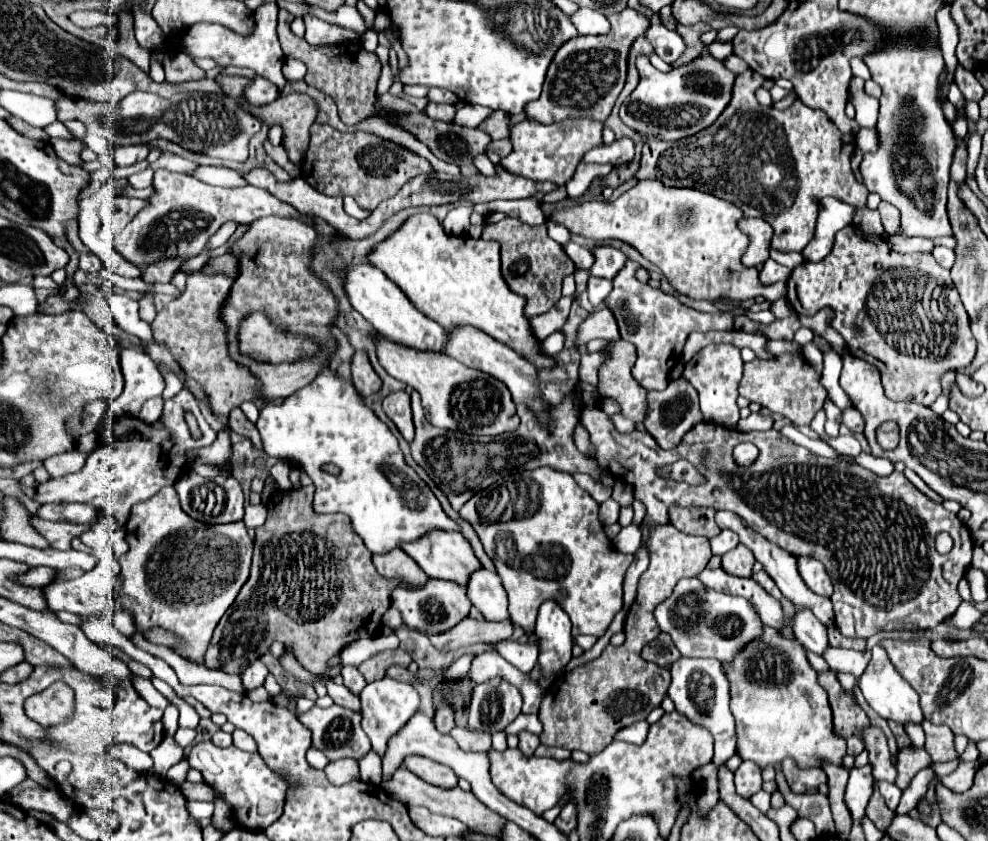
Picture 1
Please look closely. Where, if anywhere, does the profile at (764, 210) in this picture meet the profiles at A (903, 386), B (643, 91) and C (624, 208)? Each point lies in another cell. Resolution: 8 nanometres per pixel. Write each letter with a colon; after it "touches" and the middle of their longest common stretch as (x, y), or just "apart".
A: touches (866, 234)
B: touches (710, 124)
C: touches (696, 189)

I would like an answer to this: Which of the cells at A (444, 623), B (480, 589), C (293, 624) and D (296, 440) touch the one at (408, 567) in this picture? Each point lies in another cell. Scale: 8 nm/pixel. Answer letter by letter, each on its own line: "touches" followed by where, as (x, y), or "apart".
A: touches (413, 588)
B: apart
C: touches (380, 574)
D: touches (386, 553)

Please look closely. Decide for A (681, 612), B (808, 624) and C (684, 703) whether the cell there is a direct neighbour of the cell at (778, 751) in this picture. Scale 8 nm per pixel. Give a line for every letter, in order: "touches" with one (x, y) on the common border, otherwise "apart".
A: touches (745, 647)
B: touches (801, 644)
C: touches (729, 706)

